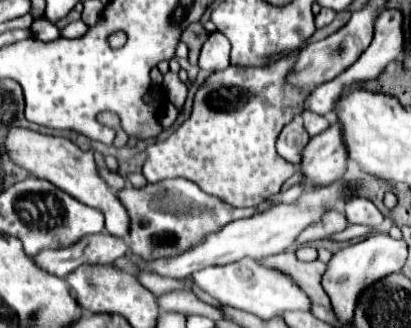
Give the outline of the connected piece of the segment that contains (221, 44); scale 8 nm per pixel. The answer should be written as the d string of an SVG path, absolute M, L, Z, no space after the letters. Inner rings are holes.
M213 32L201 48L199 68L207 70L207 72L225 70L229 66L229 50L231 50L229 40L223 34Z

